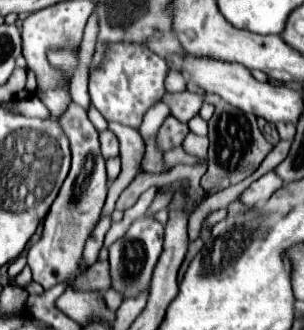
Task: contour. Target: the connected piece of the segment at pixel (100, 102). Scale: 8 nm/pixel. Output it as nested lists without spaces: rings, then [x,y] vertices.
[[[116,43],[110,45],[110,53],[106,61],[90,75],[88,93],[90,103],[102,113],[106,121],[116,121],[120,125],[138,129],[144,113],[154,107],[164,95],[164,79],[168,75],[168,65],[148,47]]]

